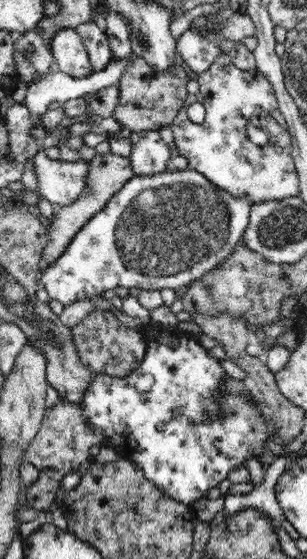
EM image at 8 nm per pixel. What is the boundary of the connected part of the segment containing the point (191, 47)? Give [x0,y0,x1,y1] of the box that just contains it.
[176,31,223,73]

